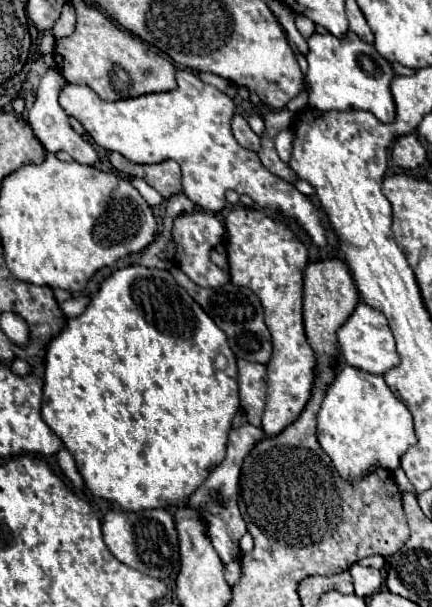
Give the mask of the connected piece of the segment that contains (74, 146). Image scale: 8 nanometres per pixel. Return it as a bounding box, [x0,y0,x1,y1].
[27,67,99,165]

